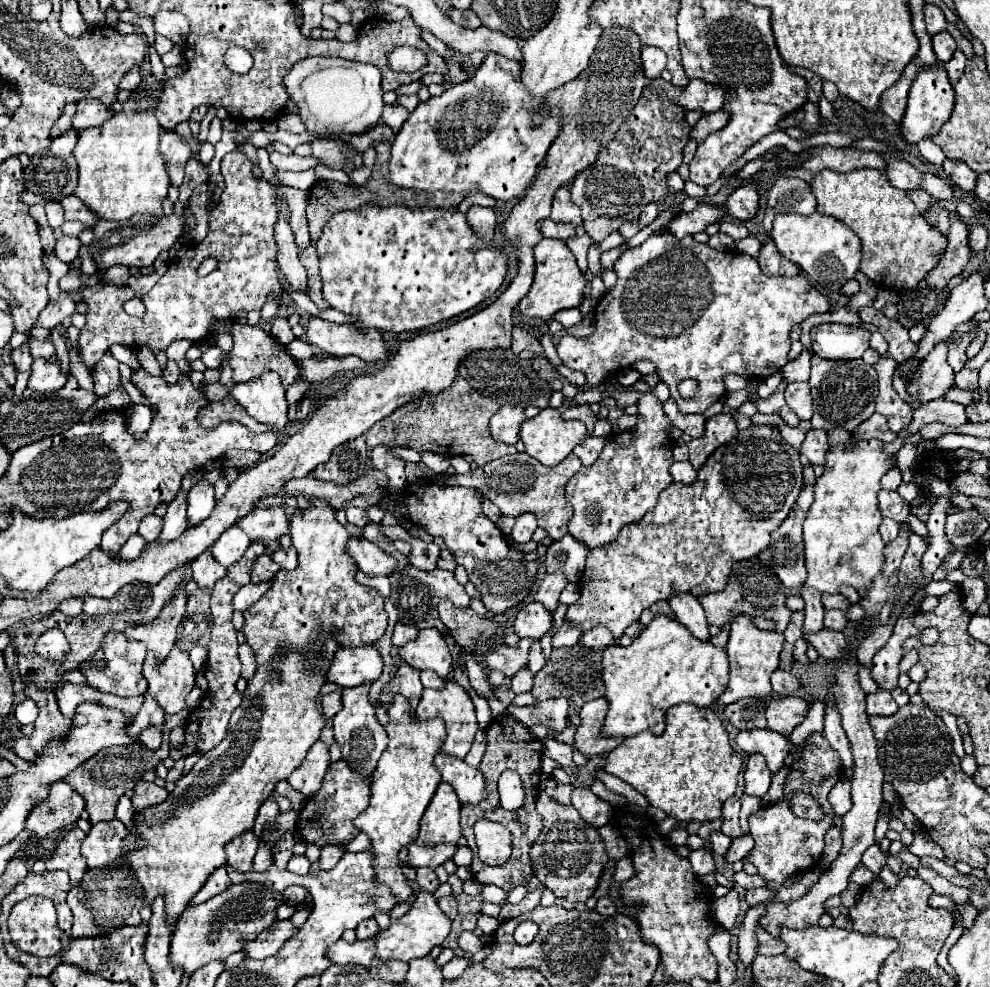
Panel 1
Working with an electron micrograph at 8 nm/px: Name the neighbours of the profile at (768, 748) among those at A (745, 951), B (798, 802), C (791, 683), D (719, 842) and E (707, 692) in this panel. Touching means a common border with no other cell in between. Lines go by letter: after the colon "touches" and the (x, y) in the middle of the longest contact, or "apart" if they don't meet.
A: apart
B: apart
C: apart
D: apart
E: apart

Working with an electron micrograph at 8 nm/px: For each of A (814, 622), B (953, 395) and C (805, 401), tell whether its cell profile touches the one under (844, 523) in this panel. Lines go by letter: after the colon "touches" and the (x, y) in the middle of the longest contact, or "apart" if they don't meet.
A: touches (814, 588)
B: apart
C: apart

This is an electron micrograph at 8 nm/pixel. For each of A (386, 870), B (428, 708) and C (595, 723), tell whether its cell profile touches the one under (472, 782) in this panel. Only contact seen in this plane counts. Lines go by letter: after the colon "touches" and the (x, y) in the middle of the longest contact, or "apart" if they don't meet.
A: touches (436, 766)
B: touches (452, 754)
C: apart

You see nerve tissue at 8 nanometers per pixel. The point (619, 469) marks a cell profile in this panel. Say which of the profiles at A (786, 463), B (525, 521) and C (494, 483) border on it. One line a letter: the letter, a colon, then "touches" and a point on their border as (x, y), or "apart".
A: touches (633, 522)
B: apart
C: touches (568, 500)

